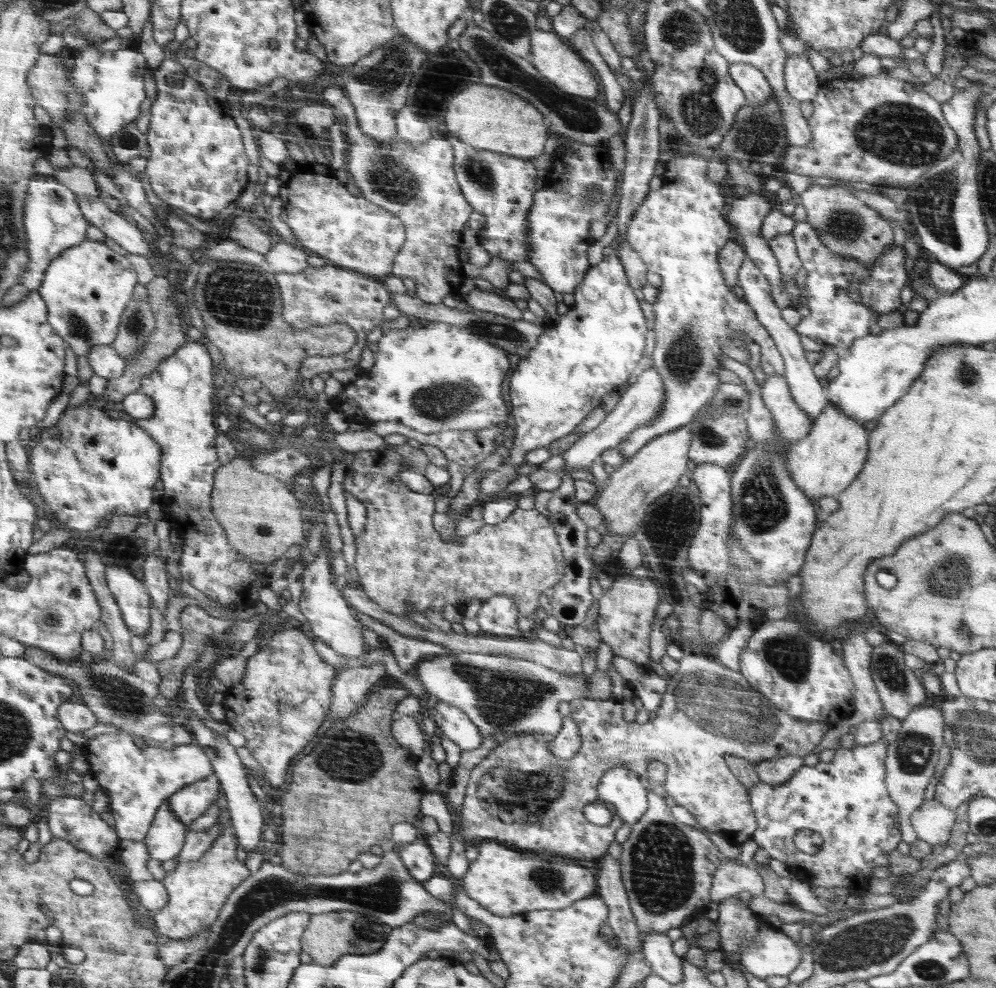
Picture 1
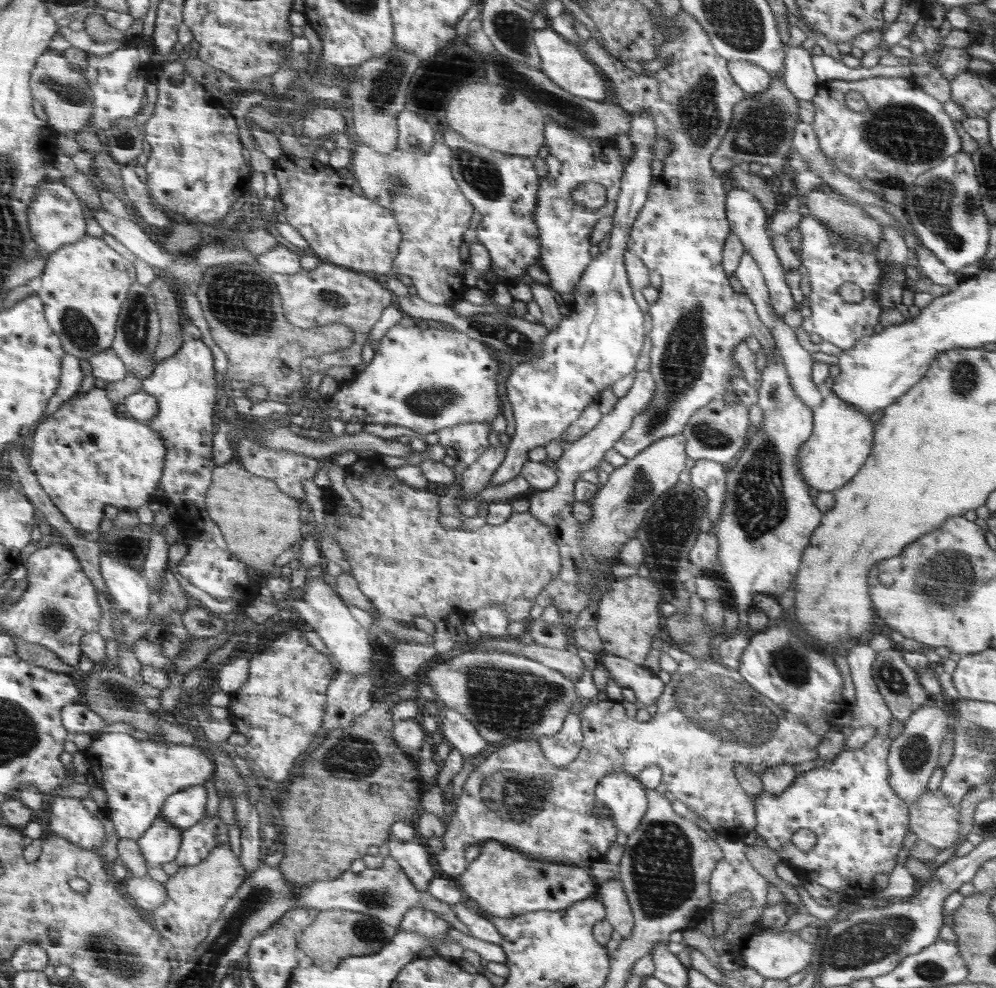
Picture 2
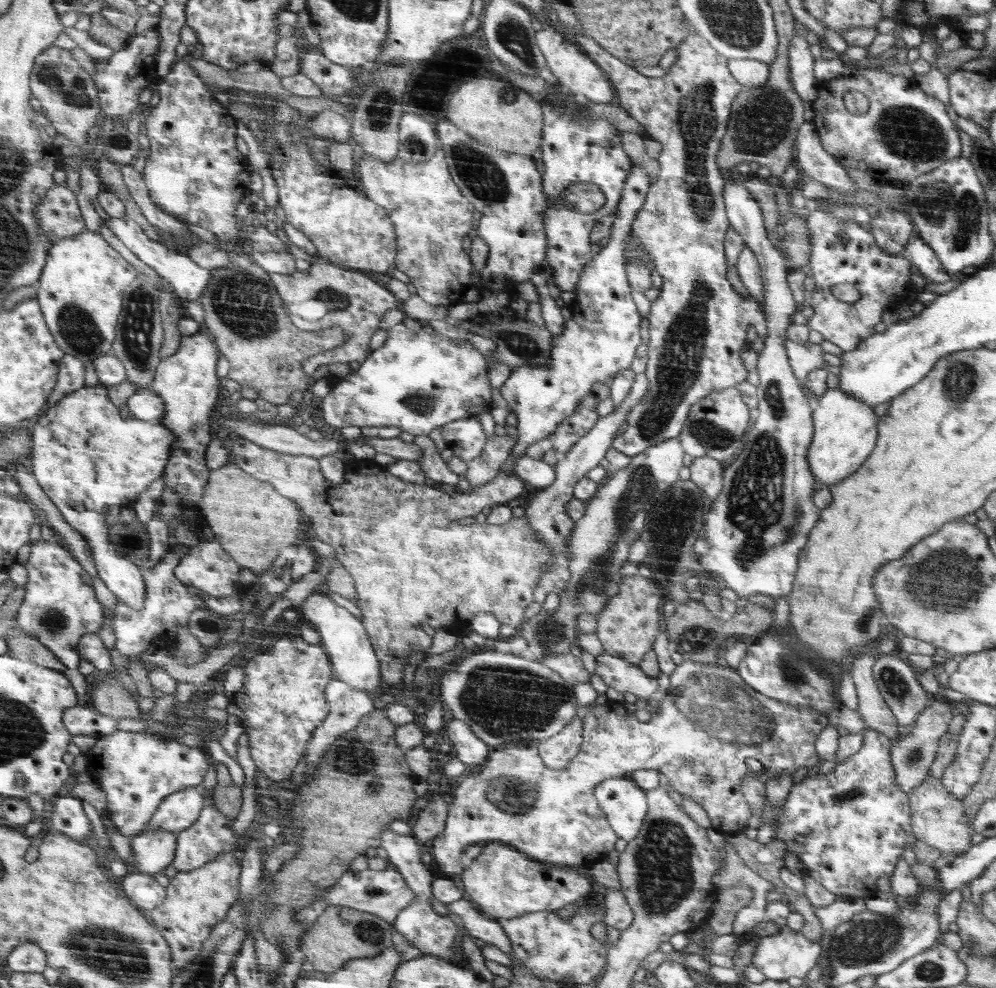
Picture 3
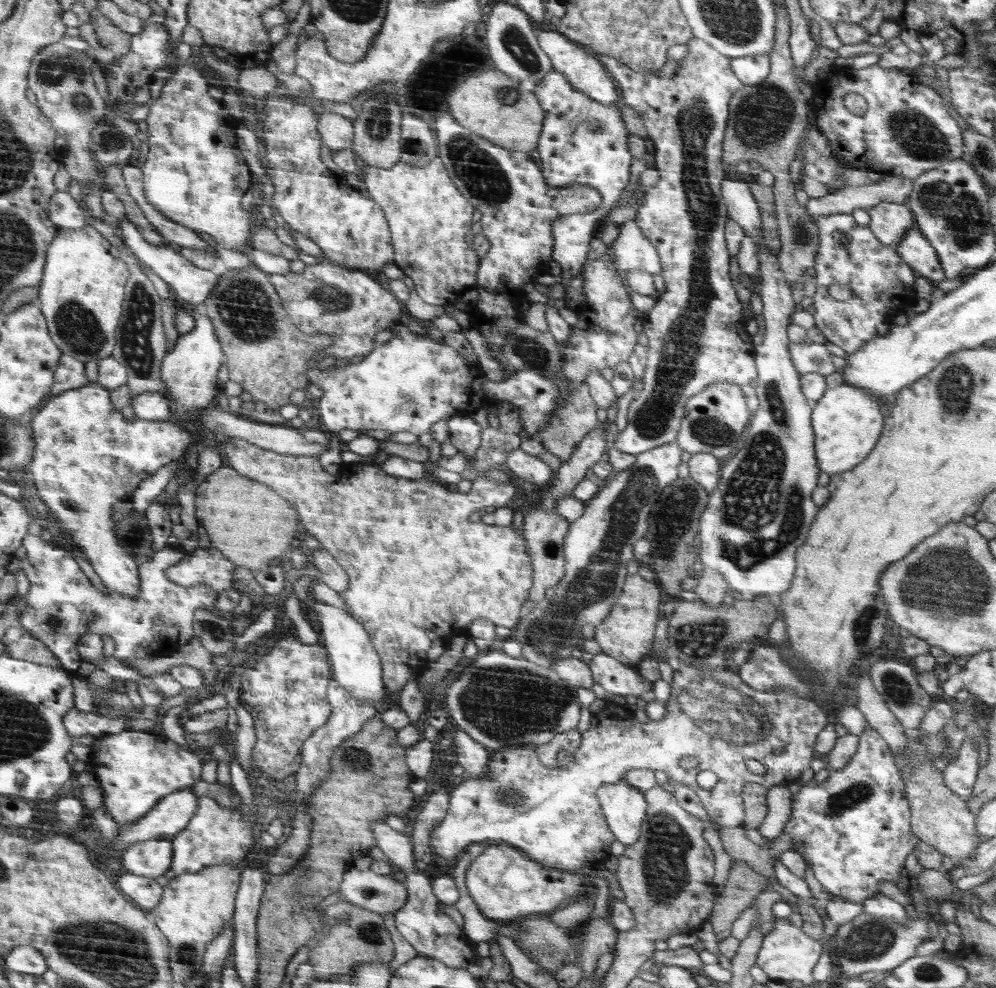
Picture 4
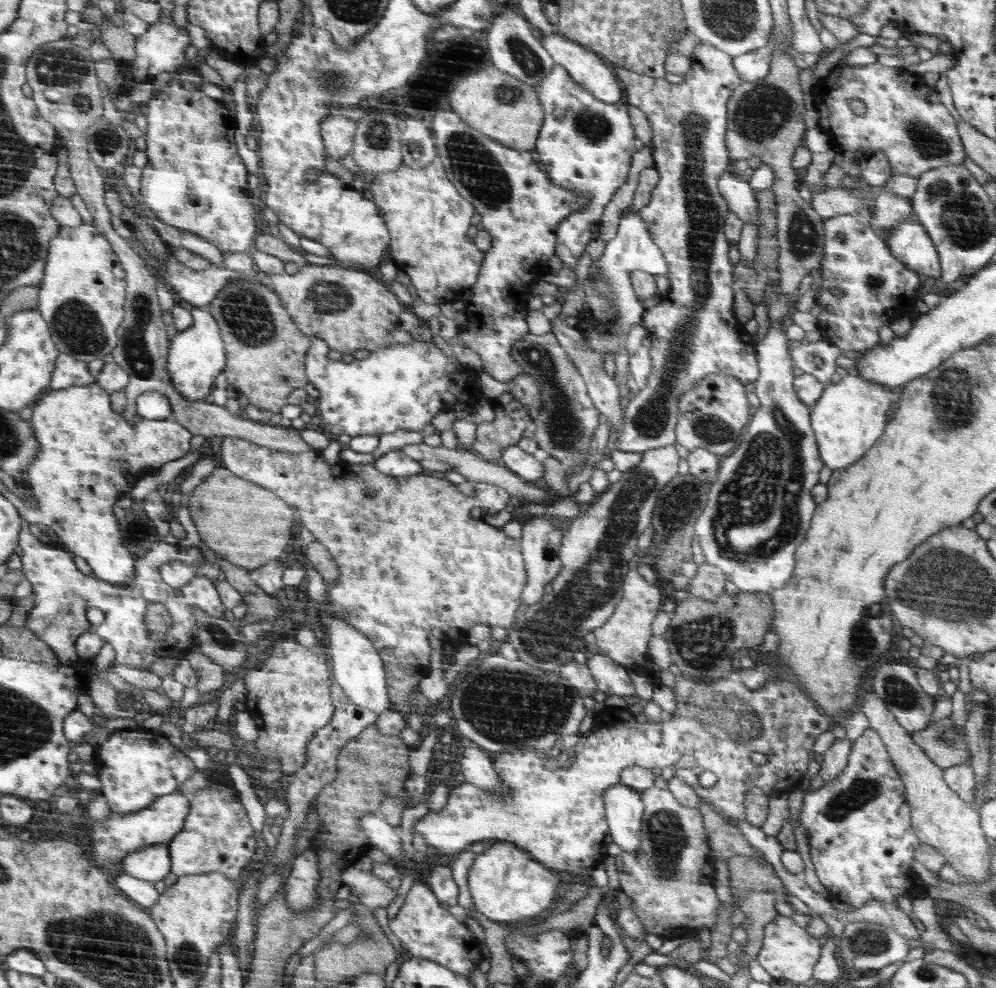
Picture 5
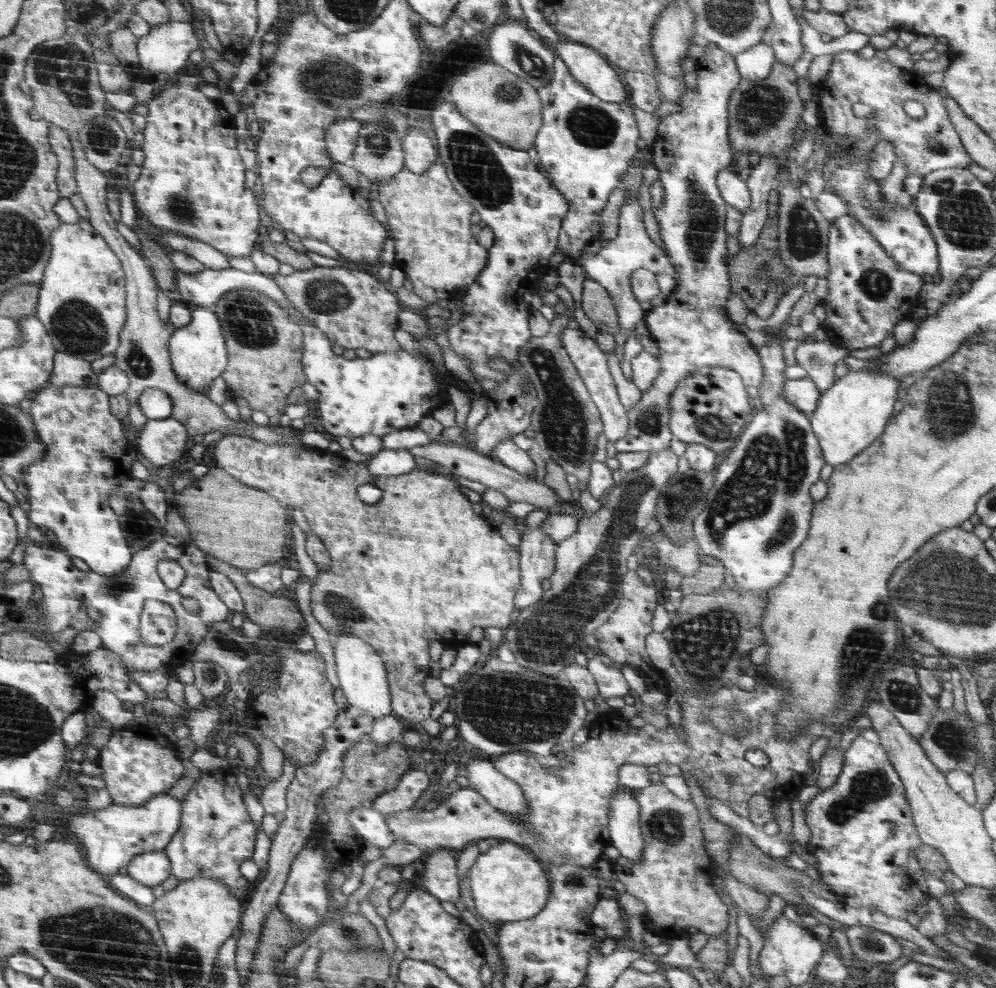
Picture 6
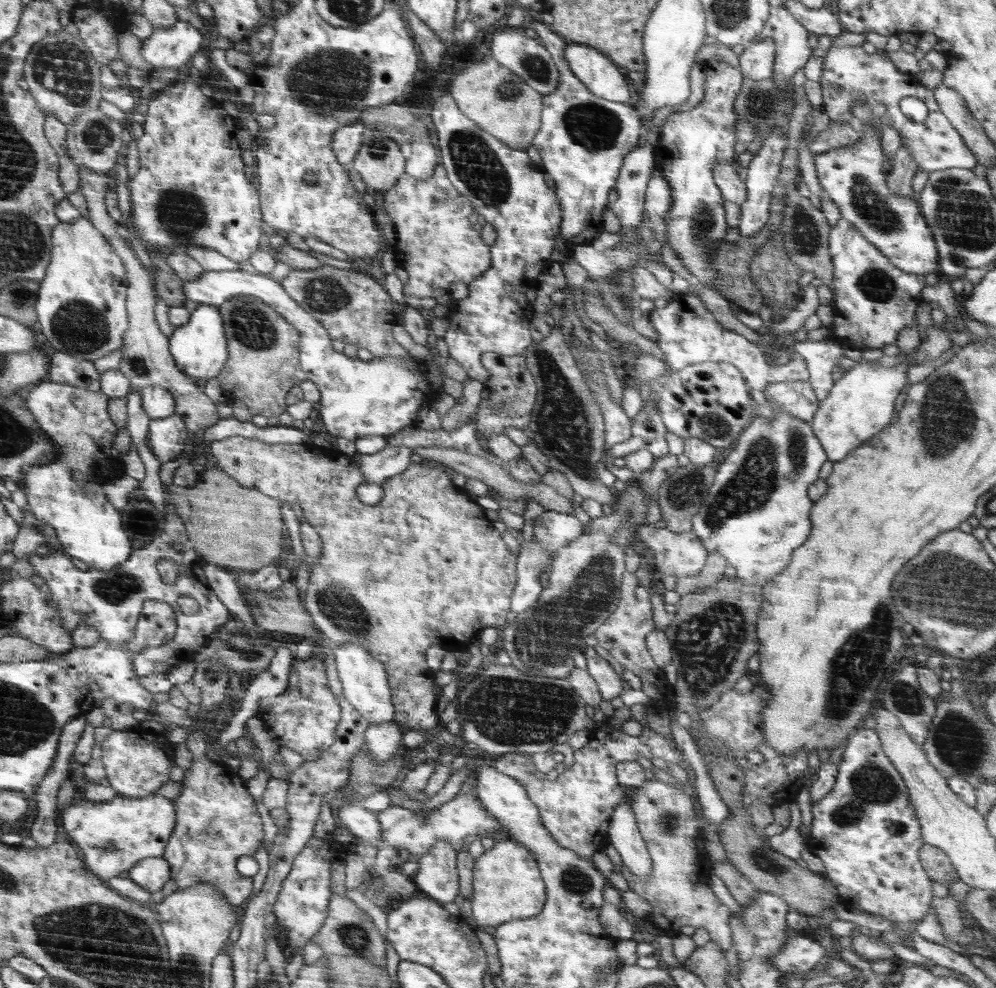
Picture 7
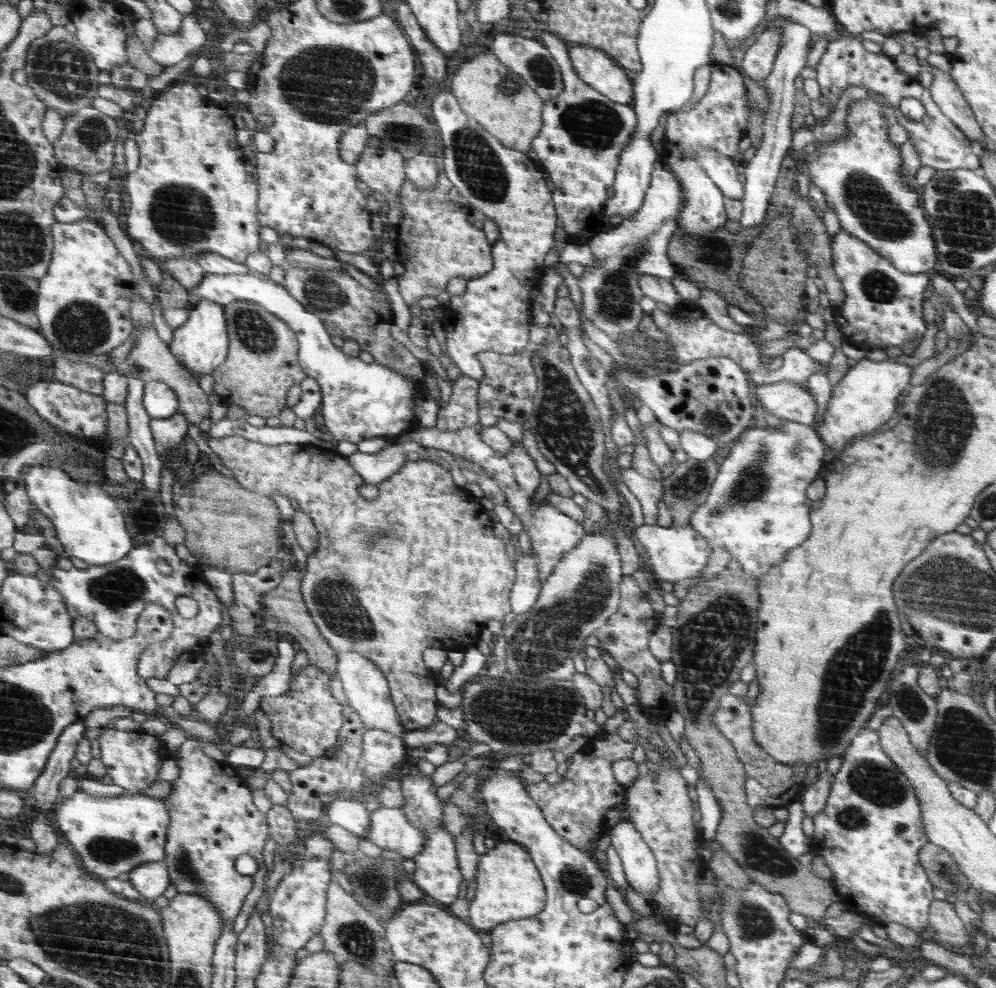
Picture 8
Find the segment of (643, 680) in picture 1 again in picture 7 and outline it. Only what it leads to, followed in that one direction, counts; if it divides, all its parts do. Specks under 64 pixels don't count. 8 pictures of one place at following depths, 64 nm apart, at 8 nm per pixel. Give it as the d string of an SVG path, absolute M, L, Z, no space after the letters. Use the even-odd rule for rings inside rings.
M596 655L587 657L587 672L594 678L603 700L611 700L620 696L620 692L627 688L606 659Z

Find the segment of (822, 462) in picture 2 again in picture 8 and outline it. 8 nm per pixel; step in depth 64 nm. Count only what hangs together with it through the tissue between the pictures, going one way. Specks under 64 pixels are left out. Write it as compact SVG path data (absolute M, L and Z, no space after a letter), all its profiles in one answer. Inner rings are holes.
M866 357L858 360L855 366L851 366L843 378L833 386L832 397L826 406L826 414L818 426L812 426L822 433L822 441L826 441L826 447L832 448L839 454L849 447L851 437L867 435L876 431L878 426L888 422L898 408L898 396L908 386L908 380L912 376L912 368L904 364L884 361L872 361Z

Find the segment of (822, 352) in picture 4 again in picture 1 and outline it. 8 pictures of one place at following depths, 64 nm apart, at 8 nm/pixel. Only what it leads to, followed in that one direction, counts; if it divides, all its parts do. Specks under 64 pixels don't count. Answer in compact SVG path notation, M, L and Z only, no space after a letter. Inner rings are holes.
M745 255L741 267L738 269L738 282L744 290L745 299L753 307L753 311L757 315L757 319L772 334L776 341L777 348L780 350L781 356L785 361L784 377L788 381L789 388L792 390L798 406L805 410L809 416L818 419L824 408L828 405L825 389L818 381L818 377L814 374L813 366L808 363L804 356L806 351L801 345L801 335L799 335L793 326L790 326L782 317L781 310L776 306L771 295L771 286L762 271Z

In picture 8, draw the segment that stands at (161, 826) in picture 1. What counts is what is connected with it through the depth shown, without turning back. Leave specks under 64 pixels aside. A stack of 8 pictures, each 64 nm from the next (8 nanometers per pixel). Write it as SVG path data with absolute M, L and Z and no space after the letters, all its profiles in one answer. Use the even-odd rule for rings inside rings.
M165 861L143 864L131 873L130 881L140 890L142 901L153 906L156 898L164 895L173 882Z

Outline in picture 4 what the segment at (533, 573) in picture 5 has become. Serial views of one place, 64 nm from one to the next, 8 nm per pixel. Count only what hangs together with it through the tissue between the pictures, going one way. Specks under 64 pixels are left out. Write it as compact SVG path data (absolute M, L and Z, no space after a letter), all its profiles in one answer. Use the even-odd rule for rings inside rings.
M598 426L594 432L584 440L580 447L574 450L573 458L568 462L563 462L556 474L553 485L547 485L541 489L541 500L534 508L524 508L524 521L522 536L525 537L525 544L528 546L528 553L533 561L533 586L529 590L529 597L532 602L537 603L545 598L544 592L548 588L554 588L565 575L565 556L563 555L564 538L572 526L565 518L555 513L556 500L570 497L573 490L586 477L589 469L600 460L608 449L604 437L608 438L607 426Z

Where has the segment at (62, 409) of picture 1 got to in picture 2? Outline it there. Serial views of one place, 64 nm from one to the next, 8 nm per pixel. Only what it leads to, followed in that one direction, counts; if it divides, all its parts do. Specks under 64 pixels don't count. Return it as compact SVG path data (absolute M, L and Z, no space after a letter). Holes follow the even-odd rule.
M66 354L65 363L63 364L61 387L58 389L58 393L54 395L53 400L50 401L49 410L45 415L46 418L52 417L68 401L78 396L83 382L86 380L80 359L78 356L74 356L74 354Z

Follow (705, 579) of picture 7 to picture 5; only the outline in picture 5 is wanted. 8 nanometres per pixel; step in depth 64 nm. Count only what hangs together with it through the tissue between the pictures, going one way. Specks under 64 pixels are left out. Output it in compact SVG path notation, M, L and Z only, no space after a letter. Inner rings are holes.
M704 562L690 578L688 591L694 597L715 600L725 592L726 573L718 570L713 564Z

